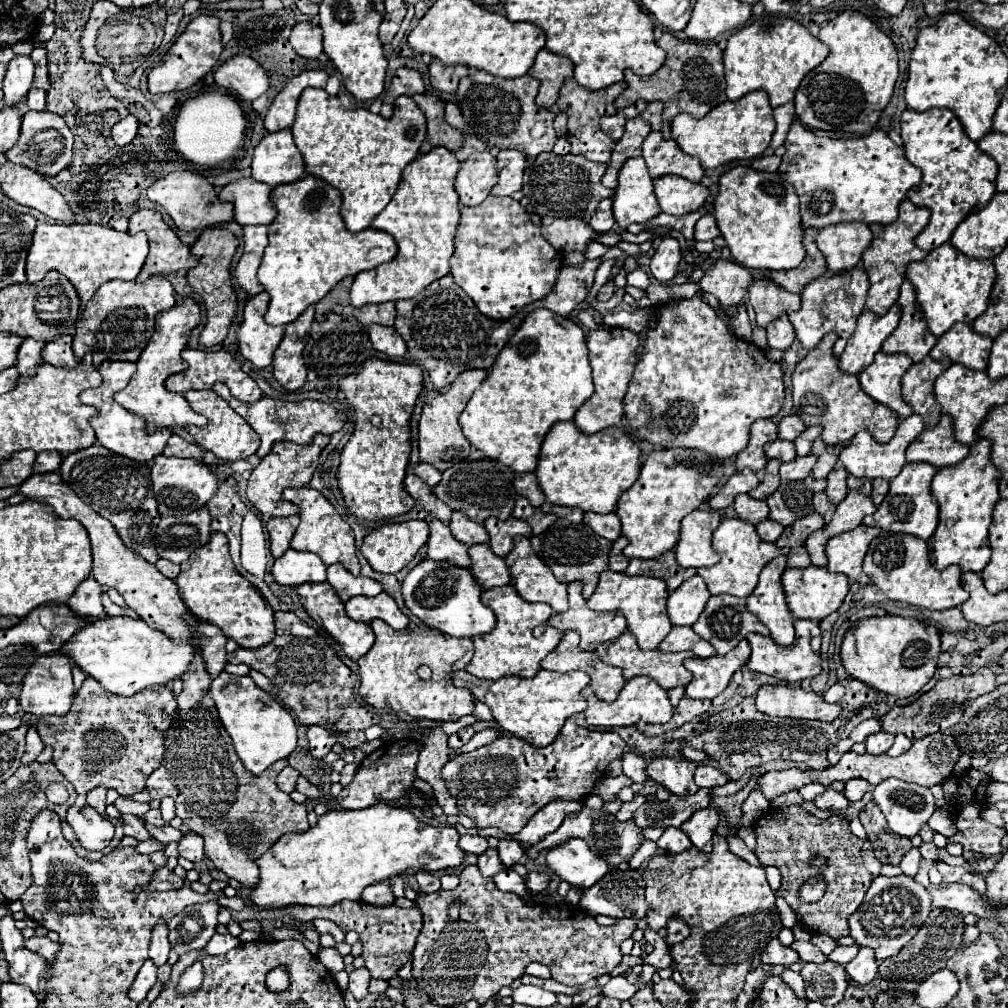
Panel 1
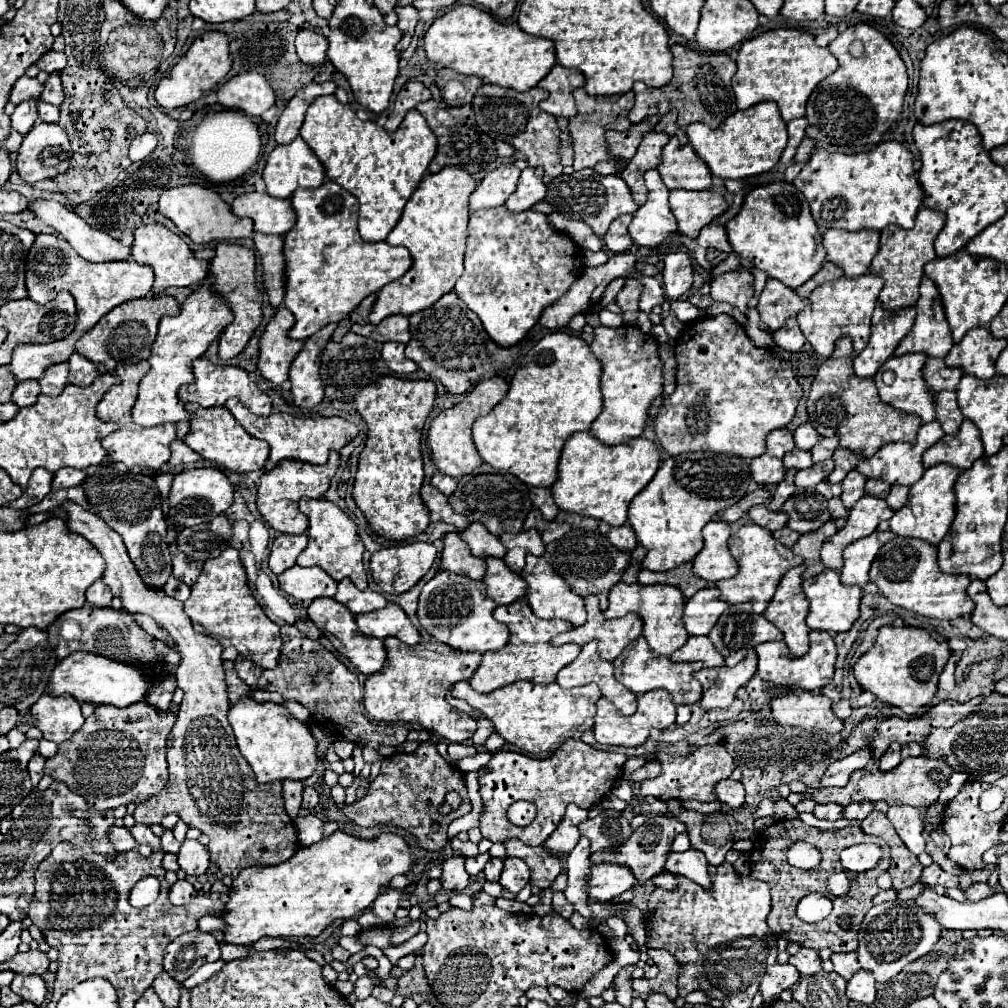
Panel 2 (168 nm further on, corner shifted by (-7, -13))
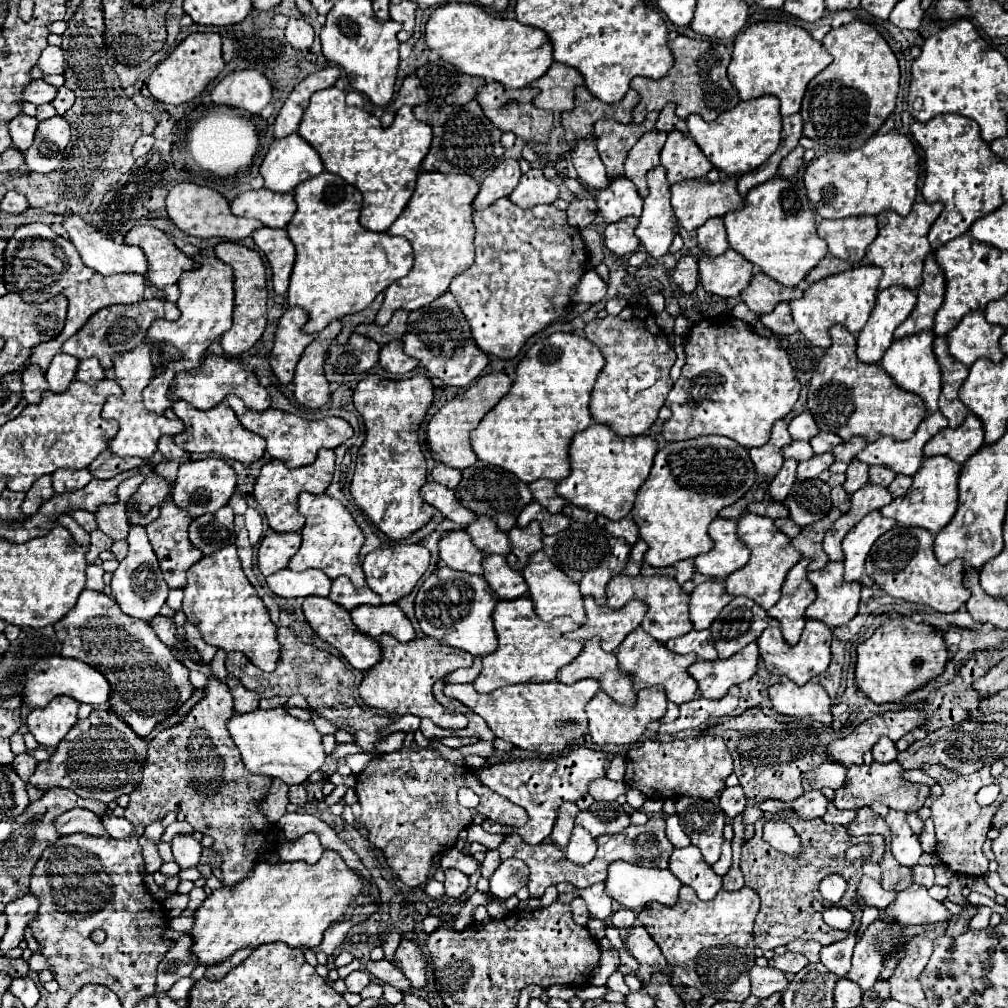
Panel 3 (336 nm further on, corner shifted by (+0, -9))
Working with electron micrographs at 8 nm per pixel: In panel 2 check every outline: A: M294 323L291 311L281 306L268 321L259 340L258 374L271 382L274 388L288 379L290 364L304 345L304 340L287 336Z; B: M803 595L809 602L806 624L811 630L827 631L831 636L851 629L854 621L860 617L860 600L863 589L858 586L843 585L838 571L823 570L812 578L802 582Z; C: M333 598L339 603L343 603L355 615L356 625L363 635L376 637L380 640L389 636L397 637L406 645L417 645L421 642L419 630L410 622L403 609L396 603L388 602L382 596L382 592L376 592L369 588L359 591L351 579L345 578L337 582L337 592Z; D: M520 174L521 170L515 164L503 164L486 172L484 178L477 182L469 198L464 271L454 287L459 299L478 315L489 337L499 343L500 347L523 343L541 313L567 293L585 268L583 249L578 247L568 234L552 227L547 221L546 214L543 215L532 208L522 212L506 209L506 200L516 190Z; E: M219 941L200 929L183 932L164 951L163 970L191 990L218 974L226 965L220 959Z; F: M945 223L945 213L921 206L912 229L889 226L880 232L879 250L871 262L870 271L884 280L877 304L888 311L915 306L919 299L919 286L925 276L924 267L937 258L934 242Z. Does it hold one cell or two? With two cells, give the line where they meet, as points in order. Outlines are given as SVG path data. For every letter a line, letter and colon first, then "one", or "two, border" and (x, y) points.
A: one
B: one
C: two, border (389, 602), (382, 608), (368, 612), (359, 612), (355, 616)
D: two, border (504, 206), (482, 208), (469, 212)
E: two, border (219, 958), (202, 964), (182, 982)
F: one

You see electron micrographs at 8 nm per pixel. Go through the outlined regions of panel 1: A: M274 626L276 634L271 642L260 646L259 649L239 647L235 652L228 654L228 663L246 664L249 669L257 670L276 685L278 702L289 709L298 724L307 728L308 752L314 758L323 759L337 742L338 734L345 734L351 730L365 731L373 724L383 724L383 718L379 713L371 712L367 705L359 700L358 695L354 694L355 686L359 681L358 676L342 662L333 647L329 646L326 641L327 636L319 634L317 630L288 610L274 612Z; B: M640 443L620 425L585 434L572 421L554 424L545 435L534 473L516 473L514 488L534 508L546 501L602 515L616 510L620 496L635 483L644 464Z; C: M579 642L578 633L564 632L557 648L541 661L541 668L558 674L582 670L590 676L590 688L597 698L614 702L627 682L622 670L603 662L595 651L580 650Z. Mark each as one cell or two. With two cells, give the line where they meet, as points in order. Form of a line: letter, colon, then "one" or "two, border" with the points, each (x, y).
A: two, border (306, 727), (313, 724), (322, 725), (336, 734)
B: two, border (534, 472), (539, 486), (546, 500)
C: one

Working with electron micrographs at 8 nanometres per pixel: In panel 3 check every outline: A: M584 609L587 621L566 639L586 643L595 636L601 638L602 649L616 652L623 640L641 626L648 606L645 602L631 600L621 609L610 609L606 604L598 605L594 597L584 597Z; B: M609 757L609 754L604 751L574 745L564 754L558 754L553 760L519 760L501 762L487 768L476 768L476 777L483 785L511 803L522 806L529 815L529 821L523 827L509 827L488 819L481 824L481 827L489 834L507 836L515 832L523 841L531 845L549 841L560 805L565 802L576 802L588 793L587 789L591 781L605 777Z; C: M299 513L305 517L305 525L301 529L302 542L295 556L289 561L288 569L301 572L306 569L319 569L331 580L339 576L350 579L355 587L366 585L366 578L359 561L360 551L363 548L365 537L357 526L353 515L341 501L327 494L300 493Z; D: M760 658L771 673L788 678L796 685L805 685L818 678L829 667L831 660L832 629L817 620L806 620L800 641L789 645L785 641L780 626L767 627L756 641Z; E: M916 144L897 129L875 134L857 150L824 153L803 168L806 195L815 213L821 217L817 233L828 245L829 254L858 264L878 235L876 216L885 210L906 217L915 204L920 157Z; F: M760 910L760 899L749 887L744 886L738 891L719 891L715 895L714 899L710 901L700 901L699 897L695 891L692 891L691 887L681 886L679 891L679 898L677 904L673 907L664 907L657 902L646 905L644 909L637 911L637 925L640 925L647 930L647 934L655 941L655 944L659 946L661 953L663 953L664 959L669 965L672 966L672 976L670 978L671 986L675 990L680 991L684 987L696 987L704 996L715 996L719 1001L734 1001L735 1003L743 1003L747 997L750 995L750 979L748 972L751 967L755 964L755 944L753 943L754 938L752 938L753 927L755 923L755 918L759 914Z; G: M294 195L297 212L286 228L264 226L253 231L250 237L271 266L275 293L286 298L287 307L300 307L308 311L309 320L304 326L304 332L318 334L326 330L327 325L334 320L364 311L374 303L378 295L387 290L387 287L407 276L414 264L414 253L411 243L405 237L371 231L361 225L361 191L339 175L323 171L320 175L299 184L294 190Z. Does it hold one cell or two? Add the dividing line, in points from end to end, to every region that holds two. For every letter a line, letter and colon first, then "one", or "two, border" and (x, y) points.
A: one
B: one
C: one
D: one
E: two, border (875, 216), (864, 214), (835, 219), (822, 219)
F: one
G: two, border (286, 228), (288, 238), (295, 249), (295, 256), (285, 296)

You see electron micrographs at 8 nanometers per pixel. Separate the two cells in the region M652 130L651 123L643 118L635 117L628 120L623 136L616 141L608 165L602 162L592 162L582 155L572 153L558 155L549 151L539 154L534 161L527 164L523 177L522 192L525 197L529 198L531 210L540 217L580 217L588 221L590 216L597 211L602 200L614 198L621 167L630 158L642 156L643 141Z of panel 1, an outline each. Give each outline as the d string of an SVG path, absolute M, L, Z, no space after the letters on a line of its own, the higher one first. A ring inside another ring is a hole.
M635 117L628 120L623 136L616 141L611 160L607 165L607 171L601 181L603 186L616 189L621 167L630 158L642 156L643 141L652 130L651 123L643 118Z
M549 151L539 154L534 161L527 164L522 192L529 198L531 210L540 217L580 217L588 221L602 200L615 196L615 189L601 184L606 171L607 165L602 162L592 162L582 155L572 153L558 155Z

